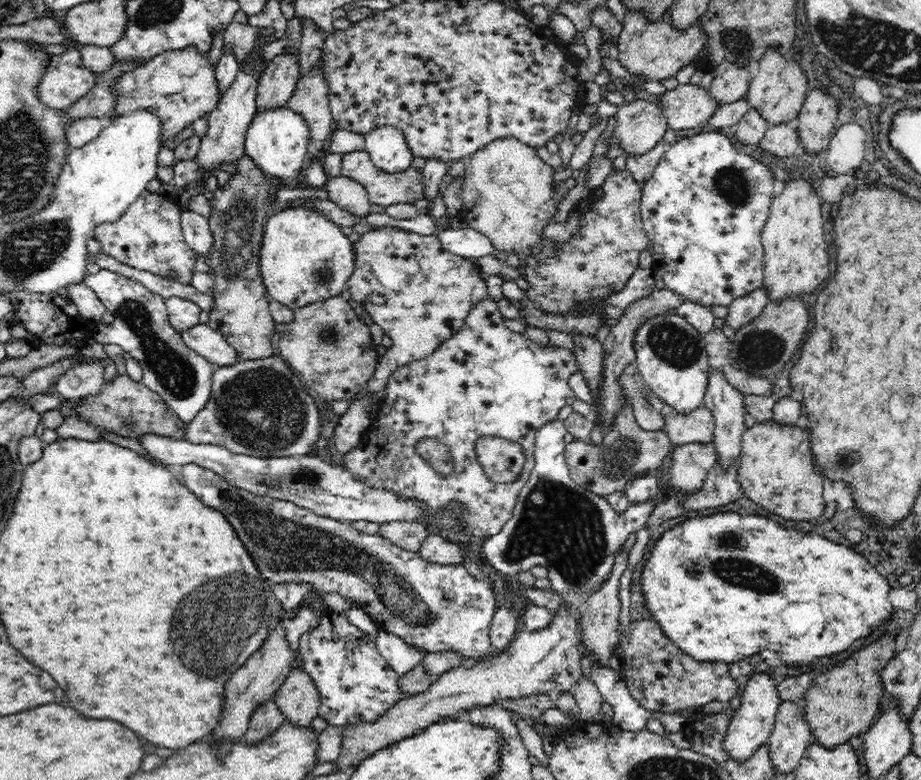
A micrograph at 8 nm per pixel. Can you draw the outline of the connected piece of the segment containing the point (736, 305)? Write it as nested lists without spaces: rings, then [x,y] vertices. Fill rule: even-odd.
[[[764,287],[745,294],[744,297],[730,303],[728,315],[724,318],[726,324],[735,331],[740,330],[744,324],[760,316],[769,302],[768,291]]]

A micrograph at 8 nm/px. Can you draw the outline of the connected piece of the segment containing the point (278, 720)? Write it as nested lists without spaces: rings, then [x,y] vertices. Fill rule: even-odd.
[[[274,699],[258,706],[252,713],[247,731],[242,739],[246,745],[255,745],[258,741],[263,741],[271,735],[279,726],[286,722],[284,714],[277,708]]]

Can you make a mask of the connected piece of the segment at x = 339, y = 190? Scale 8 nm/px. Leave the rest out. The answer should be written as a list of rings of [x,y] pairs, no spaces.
[[[329,177],[326,182],[325,194],[334,204],[341,209],[356,215],[365,217],[370,212],[370,199],[362,184],[350,177]]]

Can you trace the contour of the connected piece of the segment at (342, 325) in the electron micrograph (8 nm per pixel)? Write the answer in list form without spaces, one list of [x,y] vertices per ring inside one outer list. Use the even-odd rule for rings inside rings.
[[[341,294],[321,302],[314,302],[296,310],[293,321],[286,325],[283,334],[275,340],[283,360],[301,376],[308,389],[323,402],[354,399],[358,392],[366,390],[379,362],[377,345],[372,340],[370,328],[359,319],[358,311],[352,309]]]

